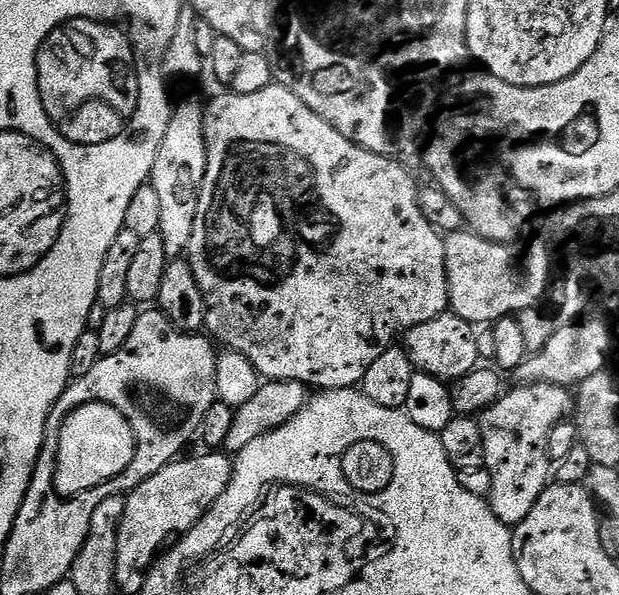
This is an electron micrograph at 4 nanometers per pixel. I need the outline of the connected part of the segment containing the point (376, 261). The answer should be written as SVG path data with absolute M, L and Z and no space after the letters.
M272 84L261 88L261 92L226 93L213 99L211 107L208 105L205 110L207 167L205 180L199 186L193 240L189 240L185 255L193 268L193 276L197 276L197 288L201 288L205 300L203 325L206 333L220 347L247 358L260 379L273 382L297 380L304 382L308 388L319 390L358 387L365 372L369 372L369 364L373 364L381 352L396 345L410 330L417 328L417 324L425 324L425 320L433 320L438 314L448 313L444 235L439 235L434 224L427 219L427 214L419 203L415 178L401 163L394 162L394 157L386 154L369 152L341 136L333 124L321 120L321 116L317 116L317 112L305 104L305 100L293 96L289 88Z

